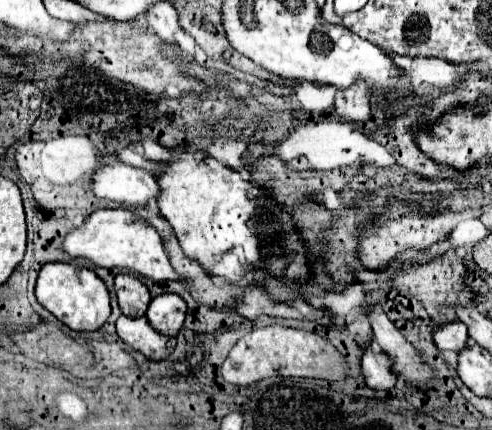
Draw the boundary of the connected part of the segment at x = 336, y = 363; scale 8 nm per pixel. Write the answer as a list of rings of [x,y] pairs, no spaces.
[[[286,326],[256,328],[246,334],[230,350],[222,364],[222,376],[230,384],[252,384],[270,376],[300,376],[300,378],[322,378],[322,380],[344,380],[346,362],[338,350],[322,336],[308,330],[296,330]]]

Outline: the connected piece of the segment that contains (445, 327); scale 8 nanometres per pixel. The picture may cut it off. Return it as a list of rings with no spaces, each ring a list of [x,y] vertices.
[[[446,322],[442,326],[436,326],[432,338],[434,338],[434,344],[436,344],[438,350],[460,352],[468,344],[466,324],[462,324],[462,322]]]

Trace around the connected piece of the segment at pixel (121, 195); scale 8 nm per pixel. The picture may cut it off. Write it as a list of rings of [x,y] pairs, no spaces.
[[[124,162],[102,164],[94,172],[90,188],[98,198],[122,202],[122,206],[132,210],[146,208],[148,198],[158,196],[156,178],[148,170],[134,168]]]

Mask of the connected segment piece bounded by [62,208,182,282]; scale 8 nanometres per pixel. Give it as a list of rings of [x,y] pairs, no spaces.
[[[106,208],[92,212],[90,218],[80,228],[74,228],[66,238],[62,248],[72,258],[88,258],[104,268],[122,268],[128,274],[142,274],[152,280],[180,280],[182,276],[170,266],[166,248],[160,234],[150,226],[140,214],[126,208]]]

